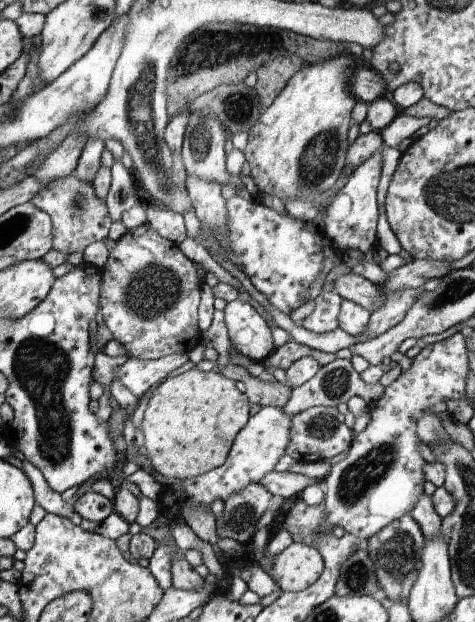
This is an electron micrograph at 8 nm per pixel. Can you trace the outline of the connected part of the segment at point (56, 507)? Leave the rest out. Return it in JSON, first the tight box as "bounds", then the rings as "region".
{"bounds":[22,459,83,525],"region":[[[27,459],[22,463],[25,474],[29,476],[29,480],[33,484],[35,500],[39,502],[46,512],[66,516],[73,524],[80,525],[83,518],[73,510],[75,500],[71,494],[60,495],[47,484],[45,477],[36,466],[33,466]]]}

